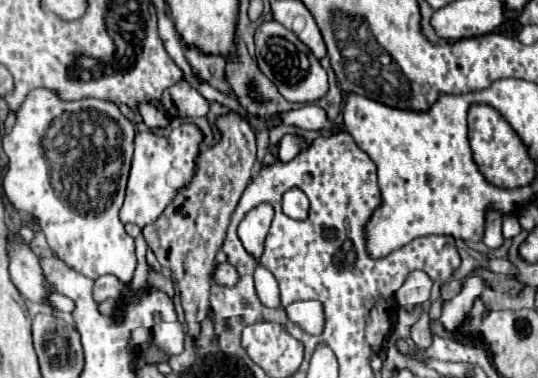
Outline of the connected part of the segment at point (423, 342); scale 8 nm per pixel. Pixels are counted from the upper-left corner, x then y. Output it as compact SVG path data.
M422 310L418 322L412 326L412 340L414 340L414 344L416 344L418 348L430 348L430 344L432 344L434 334L432 334L432 330L430 330L430 322L432 322L432 320L430 320L428 312Z

